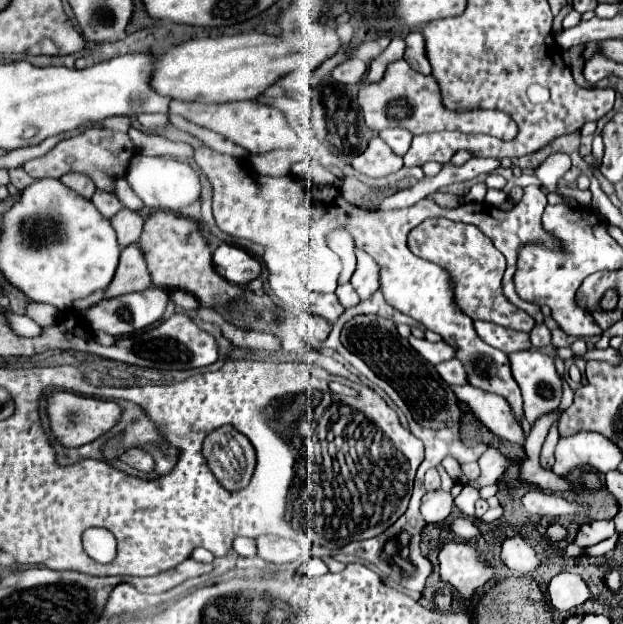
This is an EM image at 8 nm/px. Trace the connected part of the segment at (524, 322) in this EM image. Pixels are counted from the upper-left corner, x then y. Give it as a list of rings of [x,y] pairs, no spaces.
[[[426,219],[408,235],[408,247],[414,255],[428,259],[436,265],[442,265],[452,277],[454,295],[458,307],[470,315],[472,319],[490,321],[502,327],[510,327],[514,331],[530,331],[534,327],[534,319],[514,307],[502,293],[502,275],[506,271],[506,259],[492,245],[492,241],[474,225],[456,223],[450,219]]]

